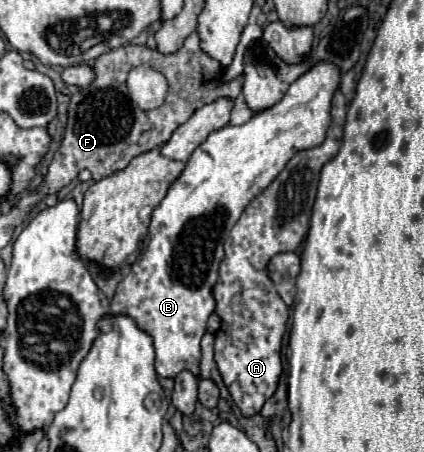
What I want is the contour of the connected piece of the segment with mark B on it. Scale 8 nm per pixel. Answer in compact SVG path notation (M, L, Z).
M315 65L313 69L309 69L309 73L301 75L289 87L285 97L277 105L273 105L273 109L265 109L253 115L245 125L227 125L219 131L213 131L207 141L193 151L185 169L171 183L165 199L153 211L145 249L121 279L117 293L111 299L111 313L131 317L141 331L151 335L157 353L155 371L159 377L175 379L181 371L199 375L199 341L205 335L207 319L215 309L213 285L217 281L219 261L223 257L223 243L249 201L257 197L257 193L261 193L277 177L277 173L281 173L293 153L321 145L329 127L331 95L337 85L339 73L337 69L333 69L333 65Z

